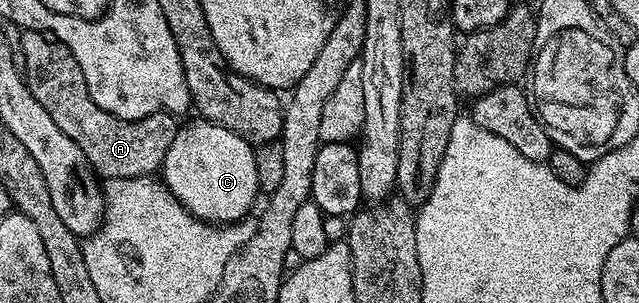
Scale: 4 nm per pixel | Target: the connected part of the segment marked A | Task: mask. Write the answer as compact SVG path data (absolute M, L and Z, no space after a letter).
M33 29L23 30L20 38L22 56L25 57L23 74L28 83L28 90L34 95L34 99L38 99L38 103L42 103L42 107L46 107L50 119L54 119L54 123L58 123L58 127L62 127L62 131L66 131L66 135L70 135L70 139L74 139L74 143L82 147L86 159L92 164L92 170L97 175L104 179L146 177L155 174L163 166L166 151L170 151L170 143L174 143L174 135L178 128L177 118L173 114L161 111L154 115L146 115L137 121L118 119L102 111L102 107L98 107L98 103L90 99L84 76L78 67L78 59L74 59L72 52L62 42L53 39L47 32L39 33Z

